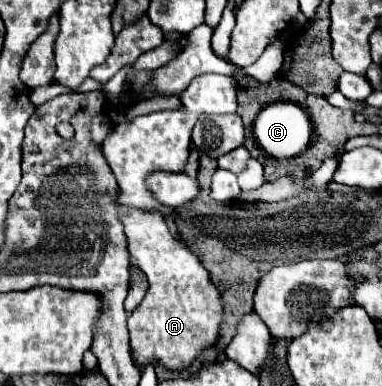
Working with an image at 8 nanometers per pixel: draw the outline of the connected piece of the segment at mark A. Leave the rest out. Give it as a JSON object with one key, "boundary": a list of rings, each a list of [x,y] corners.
{"boundary":[[[118,195],[114,197],[114,205],[128,237],[130,259],[148,277],[148,291],[128,317],[132,357],[136,365],[142,367],[160,361],[168,369],[186,369],[194,357],[218,337],[222,321],[220,293],[198,257],[192,255],[182,241],[172,237],[166,217],[160,211],[120,205]]]}

